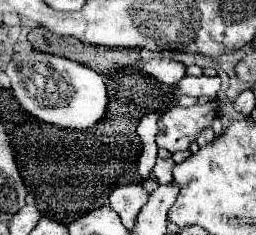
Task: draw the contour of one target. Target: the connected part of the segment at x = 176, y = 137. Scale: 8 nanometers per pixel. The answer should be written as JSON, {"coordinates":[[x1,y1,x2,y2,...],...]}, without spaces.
{"coordinates":[[211,99,205,105,193,107,171,107,159,117,159,133,157,145,165,147,167,151,183,151,197,139,197,135,211,127,213,119,217,117,217,103,219,99]]}

